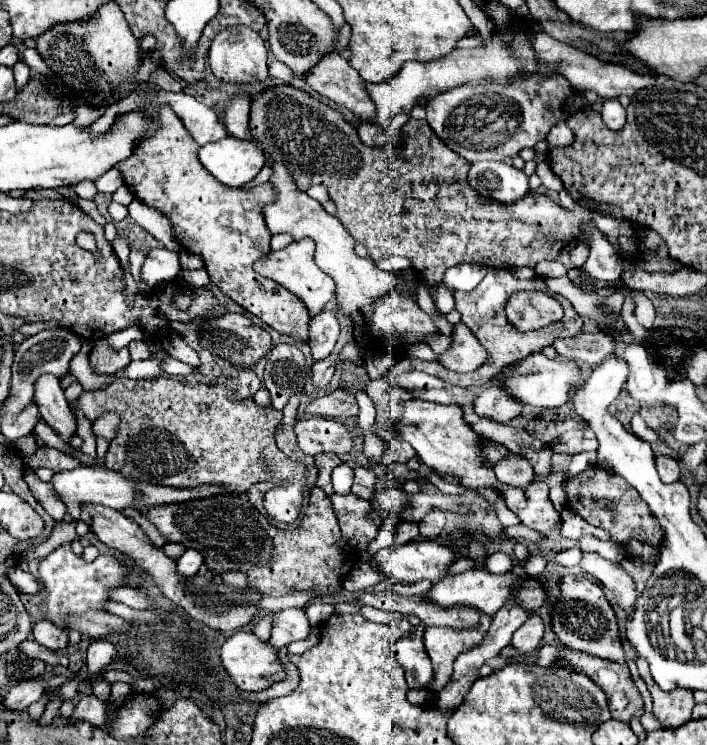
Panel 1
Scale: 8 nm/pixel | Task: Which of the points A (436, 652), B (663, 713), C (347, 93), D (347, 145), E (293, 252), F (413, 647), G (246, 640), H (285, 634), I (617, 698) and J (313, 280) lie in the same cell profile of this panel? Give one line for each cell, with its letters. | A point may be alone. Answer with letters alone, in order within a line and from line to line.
A
B
C
D
E J
F
G
H
I

